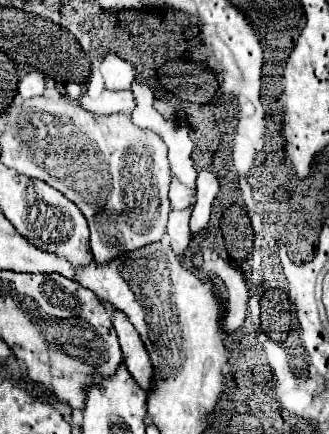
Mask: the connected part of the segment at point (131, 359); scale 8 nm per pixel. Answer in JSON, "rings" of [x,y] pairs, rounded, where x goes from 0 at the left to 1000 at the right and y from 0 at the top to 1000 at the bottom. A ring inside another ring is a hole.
{"rings":[[[328,705],[328,710],[340,714],[340,728],[347,728],[340,747],[347,747],[353,765],[359,765],[359,783],[365,783],[365,802],[377,811],[389,857],[407,866],[407,876],[444,903],[456,903],[462,885],[468,885],[468,843],[456,834],[444,797],[426,783],[419,760],[395,747],[395,737],[359,710],[340,710],[340,705]]]}

